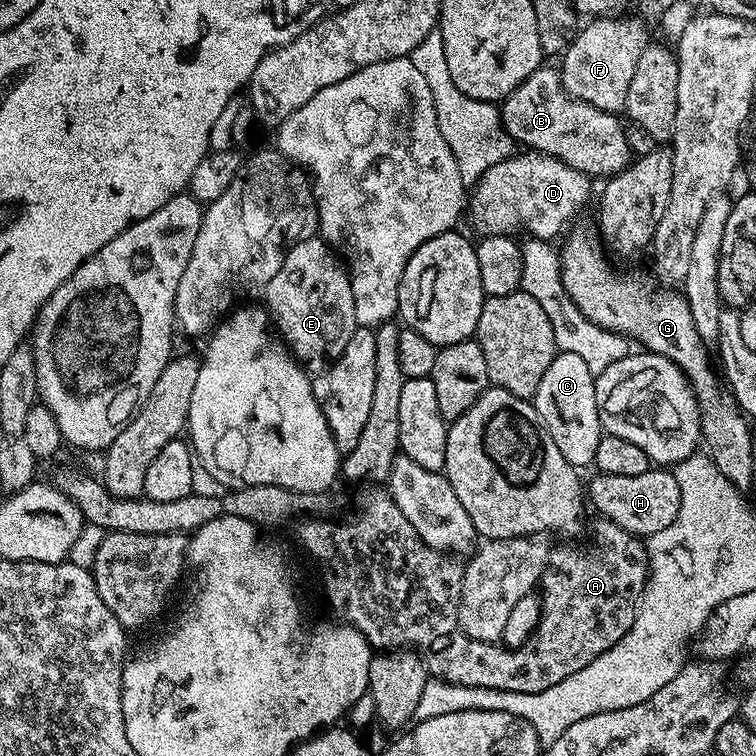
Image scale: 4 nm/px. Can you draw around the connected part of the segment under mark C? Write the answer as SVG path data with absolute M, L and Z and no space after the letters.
M557 351L546 374L542 374L542 382L538 382L534 403L536 413L540 415L540 421L546 426L550 438L554 438L554 446L558 446L558 450L562 450L562 458L566 458L566 462L570 462L572 467L577 470L584 470L587 464L589 467L595 461L598 442L602 435L598 402L596 401L596 378L590 370L590 366L586 366L586 362L582 362L582 358L578 358L578 354Z

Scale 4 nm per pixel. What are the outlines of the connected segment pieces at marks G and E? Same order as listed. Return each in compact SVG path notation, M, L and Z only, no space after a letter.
M573 227L567 233L567 236L569 236L564 248L559 249L562 282L566 286L566 292L570 294L570 298L574 302L574 306L578 306L581 314L590 322L597 324L599 328L618 332L632 342L637 340L640 343L637 345L641 349L670 358L670 362L674 362L683 370L684 377L688 380L688 384L691 386L700 407L700 435L703 443L705 445L708 443L709 449L707 448L707 451L715 460L717 466L720 467L720 472L727 480L740 491L749 491L748 488L754 480L754 448L752 446L752 436L748 430L747 422L749 423L749 421L743 415L740 415L741 417L736 416L736 412L738 413L737 405L730 399L718 372L718 377L716 377L716 372L712 369L712 360L708 357L709 345L698 334L698 326L694 326L694 318L690 316L690 306L685 302L683 295L676 290L647 292L644 289L643 282L638 277L623 276L622 273L615 272L608 265L607 258L609 259L609 257L602 247L599 235L593 229L591 232L588 228L575 228Z
M320 238L298 242L288 251L282 270L265 286L262 300L280 339L308 370L323 370L340 357L358 327L348 269Z

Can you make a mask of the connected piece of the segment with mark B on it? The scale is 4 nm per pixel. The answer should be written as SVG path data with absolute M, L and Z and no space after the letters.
M541 66L538 70L534 70L534 74L530 74L530 78L522 82L522 86L518 86L518 90L514 90L502 101L500 119L508 135L517 145L524 144L520 146L558 158L566 162L566 166L574 166L574 170L585 172L589 178L616 176L628 167L633 159L625 125L623 123L620 125L621 117L610 112L600 112L586 102L572 99L572 95L564 91L559 71L555 67L548 67Z

